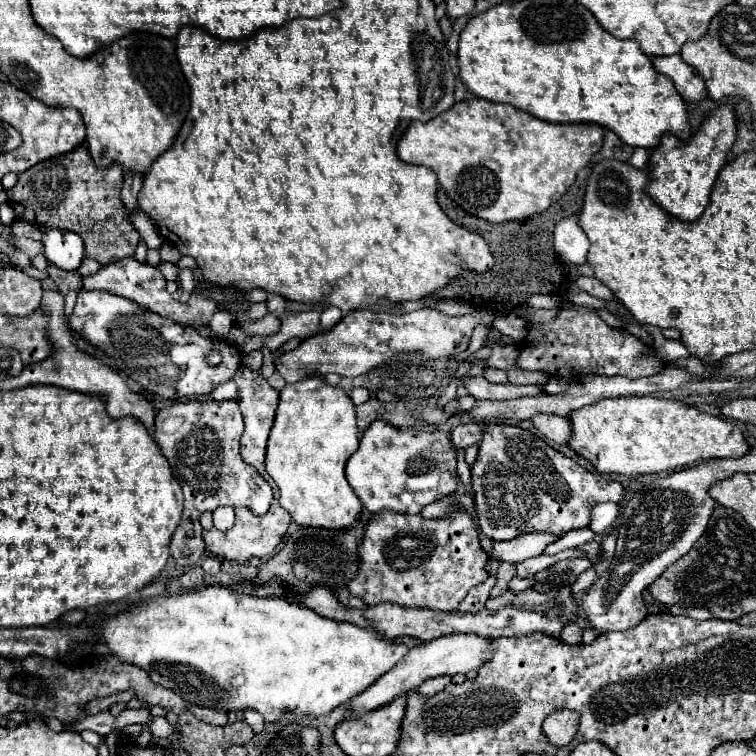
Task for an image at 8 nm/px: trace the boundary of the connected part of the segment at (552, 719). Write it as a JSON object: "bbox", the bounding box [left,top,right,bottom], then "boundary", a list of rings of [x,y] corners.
{"bbox":[544,709,578,745],"boundary":[[[556,709],[552,711],[546,719],[544,719],[544,733],[548,735],[550,743],[554,745],[566,745],[572,741],[572,737],[576,735],[576,727],[578,727],[578,717],[574,711],[568,709]]]}

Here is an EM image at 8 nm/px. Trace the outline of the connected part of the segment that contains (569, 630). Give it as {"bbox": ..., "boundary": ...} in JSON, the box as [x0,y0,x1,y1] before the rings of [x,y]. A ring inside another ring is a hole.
{"bbox":[560,623,582,643],"boundary":[[[570,623],[570,625],[566,625],[566,627],[562,629],[560,639],[562,639],[564,643],[580,643],[580,641],[582,641],[582,629],[580,629],[578,625]]]}

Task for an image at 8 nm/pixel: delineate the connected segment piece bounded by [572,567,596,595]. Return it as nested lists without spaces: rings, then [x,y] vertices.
[[[592,567],[586,569],[586,571],[576,579],[576,583],[572,585],[572,595],[580,595],[580,593],[584,593],[584,591],[594,583],[594,579],[596,579],[594,569],[592,569]]]

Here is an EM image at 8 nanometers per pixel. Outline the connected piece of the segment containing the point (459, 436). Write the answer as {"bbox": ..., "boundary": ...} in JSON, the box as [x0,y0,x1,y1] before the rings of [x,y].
{"bbox":[450,423,482,449],"boundary":[[[464,423],[464,425],[456,425],[450,435],[452,435],[452,443],[456,449],[466,449],[470,445],[480,443],[482,427],[478,423]]]}

